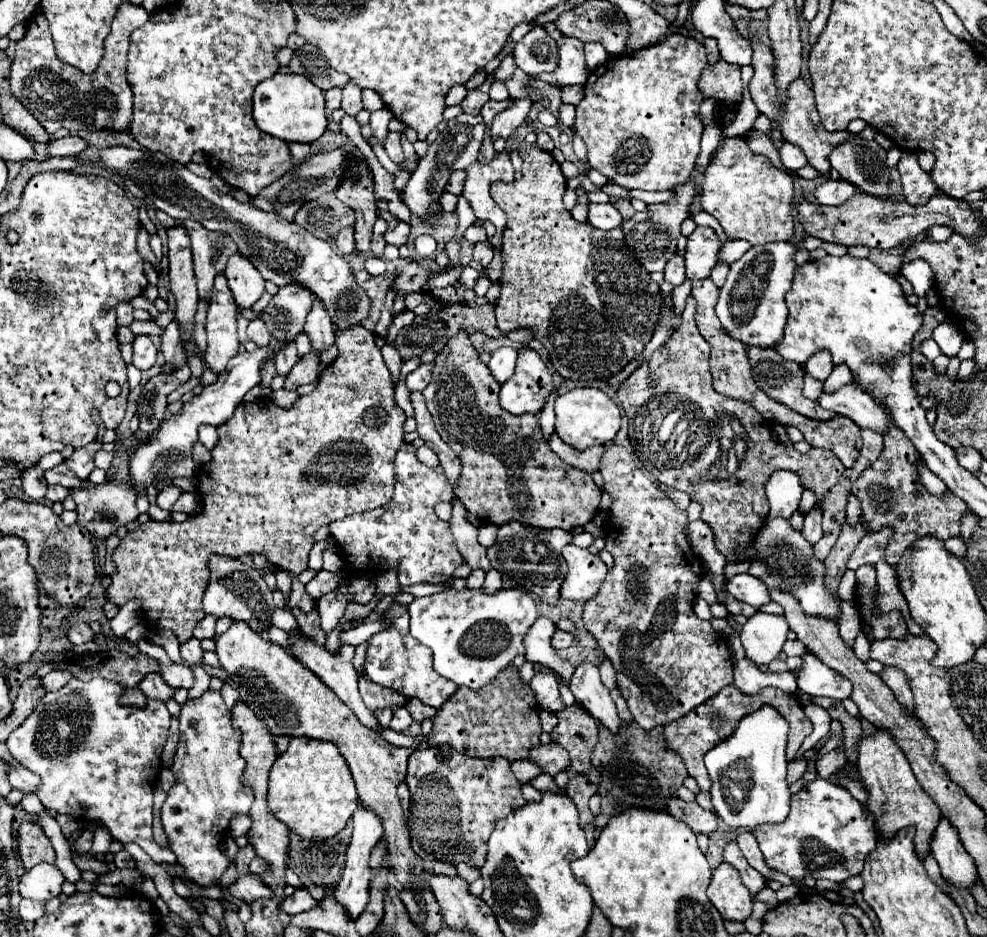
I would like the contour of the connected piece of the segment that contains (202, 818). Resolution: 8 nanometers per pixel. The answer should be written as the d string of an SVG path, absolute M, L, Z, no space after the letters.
M208 691L202 695L202 699L188 701L182 707L180 715L180 741L178 751L174 757L172 773L176 775L178 783L168 791L168 797L162 807L162 827L168 837L168 849L176 855L176 863L184 867L184 877L200 887L214 887L220 883L222 873L232 865L232 859L228 859L222 853L222 843L228 831L230 817L236 813L248 815L248 809L252 805L252 791L242 787L242 771L244 771L244 759L238 755L238 731L232 727L232 717L226 707L220 707L222 697L220 693Z

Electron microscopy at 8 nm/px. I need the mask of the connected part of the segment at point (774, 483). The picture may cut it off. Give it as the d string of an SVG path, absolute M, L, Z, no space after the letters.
M776 471L766 483L766 495L770 505L768 517L790 519L800 503L800 495L802 495L800 479L792 475L792 471Z

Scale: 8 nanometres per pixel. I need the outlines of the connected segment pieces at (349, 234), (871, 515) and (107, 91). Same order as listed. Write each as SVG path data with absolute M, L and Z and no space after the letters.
M344 227L344 229L340 229L340 231L336 233L336 237L334 237L334 243L336 243L336 247L338 247L338 251L340 251L342 255L352 253L352 251L354 251L354 227Z
M890 417L888 431L883 438L884 449L880 457L870 467L866 467L862 475L852 483L850 493L856 495L862 505L862 519L866 521L868 533L876 533L886 527L892 531L892 537L884 551L884 561L896 567L902 553L912 547L916 539L922 539L926 535L932 535L940 541L960 537L960 521L968 509L966 503L962 503L962 499L958 499L952 491L946 491L946 495L938 497L922 487L922 481L918 477L918 463L922 459Z
M124 3L114 17L112 31L106 37L106 51L98 71L94 75L82 75L82 71L62 63L54 53L52 35L42 13L30 19L26 35L16 43L16 55L12 61L10 85L16 99L42 123L42 127L52 135L54 131L66 127L70 131L114 131L124 133L132 121L132 95L126 83L126 53L130 43L130 33L142 27L150 15L144 7Z

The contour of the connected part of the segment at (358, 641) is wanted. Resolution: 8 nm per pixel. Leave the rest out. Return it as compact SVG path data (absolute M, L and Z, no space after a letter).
M376 619L376 621L364 621L362 625L354 627L354 629L348 629L348 631L342 631L340 635L340 643L342 645L362 645L366 639L370 639L372 635L376 635L378 631L382 629L382 621Z

